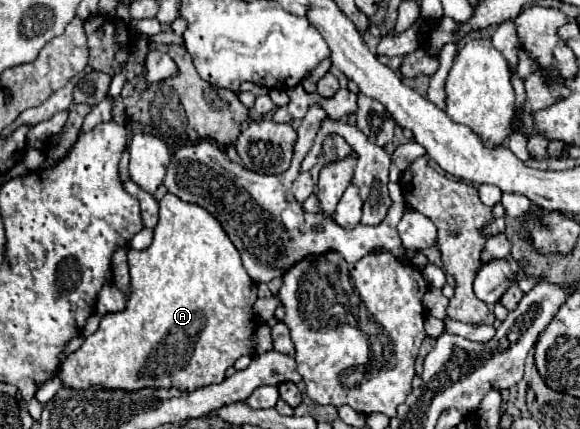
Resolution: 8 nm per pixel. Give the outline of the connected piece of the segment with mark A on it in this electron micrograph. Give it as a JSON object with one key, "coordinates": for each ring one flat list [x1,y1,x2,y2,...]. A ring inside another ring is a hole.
{"coordinates":[[166,193,160,201,160,221,154,229,154,241,144,251,128,251,132,293,122,313,102,317,94,335,74,351,60,367,60,379,66,387,84,389,88,385,106,389,136,391,142,387,178,387,194,391,224,381,224,371,242,355,254,353,252,335,256,319,252,305,258,299,256,283,242,267,242,259,226,231,204,207,186,203]]}

